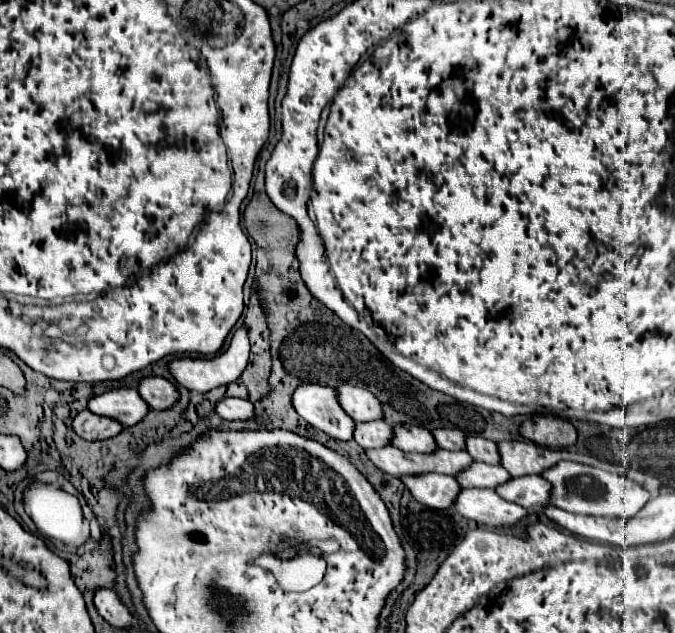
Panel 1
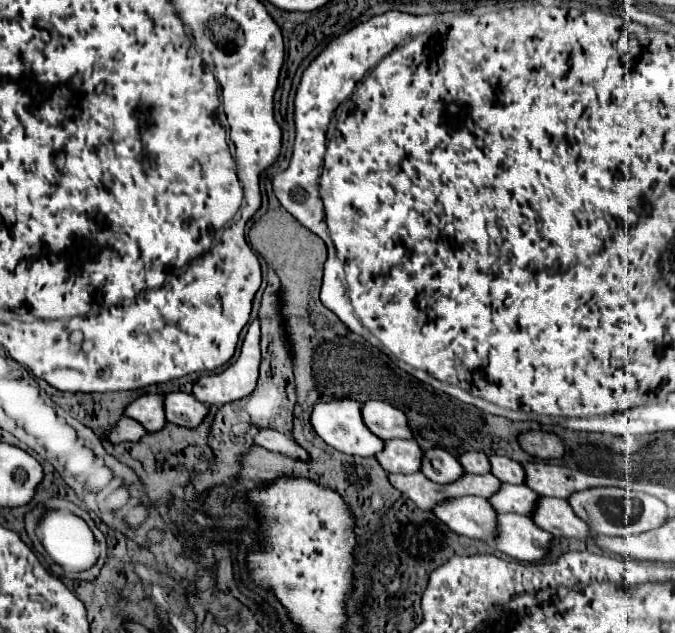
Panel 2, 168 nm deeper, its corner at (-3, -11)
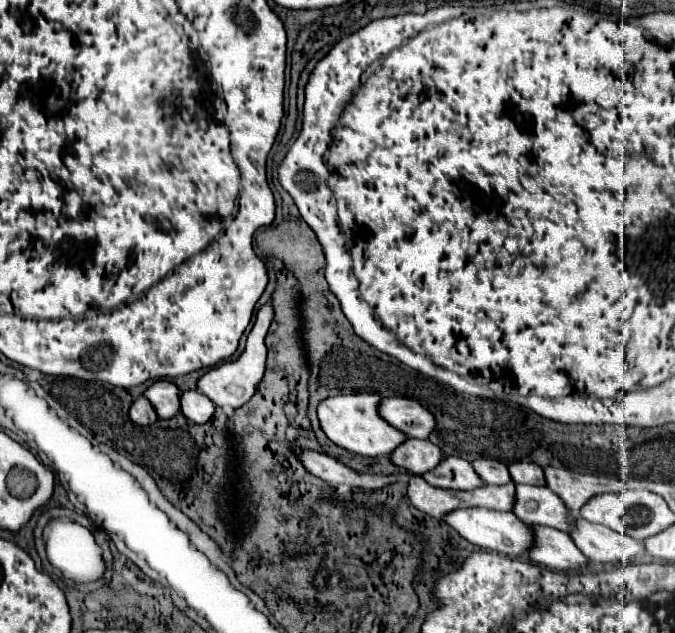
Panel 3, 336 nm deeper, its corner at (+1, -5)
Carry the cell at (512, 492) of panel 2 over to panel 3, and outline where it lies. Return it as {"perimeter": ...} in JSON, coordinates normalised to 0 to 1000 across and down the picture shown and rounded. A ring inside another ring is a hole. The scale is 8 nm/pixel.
{"perimeter":[[[766,765],[766,793],[760,809],[781,828],[816,831],[834,840],[852,837],[849,809],[810,768]]]}

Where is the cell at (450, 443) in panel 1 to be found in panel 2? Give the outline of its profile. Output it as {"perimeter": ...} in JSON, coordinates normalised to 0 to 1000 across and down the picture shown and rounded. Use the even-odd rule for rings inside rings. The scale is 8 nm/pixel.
{"perimeter":[[[686,714],[686,720],[680,720],[680,730],[686,733],[689,746],[698,746],[698,749],[721,749],[724,746],[724,730],[716,714]]]}

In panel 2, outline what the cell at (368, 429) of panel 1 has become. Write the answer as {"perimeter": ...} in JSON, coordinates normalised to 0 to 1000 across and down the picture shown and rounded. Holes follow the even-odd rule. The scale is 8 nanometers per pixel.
{"perimeter":[[[573,695],[567,714],[556,720],[573,746],[618,746],[624,736],[624,708],[615,695]]]}

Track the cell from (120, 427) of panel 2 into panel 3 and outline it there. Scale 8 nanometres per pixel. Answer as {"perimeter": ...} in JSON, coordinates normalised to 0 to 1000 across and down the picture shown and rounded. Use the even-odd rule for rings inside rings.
{"perimeter":[[[209,626],[209,629],[203,629],[203,632],[197,635],[197,641],[194,641],[194,648],[191,648],[191,657],[194,657],[194,664],[197,664],[200,670],[209,670],[209,673],[221,673],[221,670],[227,670],[227,667],[236,660],[236,657],[230,654],[224,635],[221,635],[215,626]]]}

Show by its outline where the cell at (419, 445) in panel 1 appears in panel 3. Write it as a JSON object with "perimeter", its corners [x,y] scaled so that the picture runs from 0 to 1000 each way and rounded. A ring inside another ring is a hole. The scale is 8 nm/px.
{"perimeter":[[[662,720],[644,742],[627,749],[627,755],[639,768],[662,774],[704,774],[716,768],[716,758],[704,749],[701,736],[677,720]]]}

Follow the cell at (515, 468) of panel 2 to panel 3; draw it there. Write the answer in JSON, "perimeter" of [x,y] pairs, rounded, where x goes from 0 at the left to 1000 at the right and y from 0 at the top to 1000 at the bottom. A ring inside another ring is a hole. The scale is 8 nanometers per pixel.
{"perimeter":[[[763,730],[754,736],[757,755],[763,765],[787,765],[787,768],[807,768],[804,761],[804,739],[787,730]]]}

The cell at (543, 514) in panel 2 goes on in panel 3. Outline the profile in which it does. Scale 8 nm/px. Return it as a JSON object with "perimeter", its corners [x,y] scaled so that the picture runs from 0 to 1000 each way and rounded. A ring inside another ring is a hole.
{"perimeter":[[[858,818],[852,825],[852,840],[846,850],[858,863],[858,869],[884,891],[932,891],[956,875],[956,866],[947,853],[908,840],[899,831],[870,825]]]}

